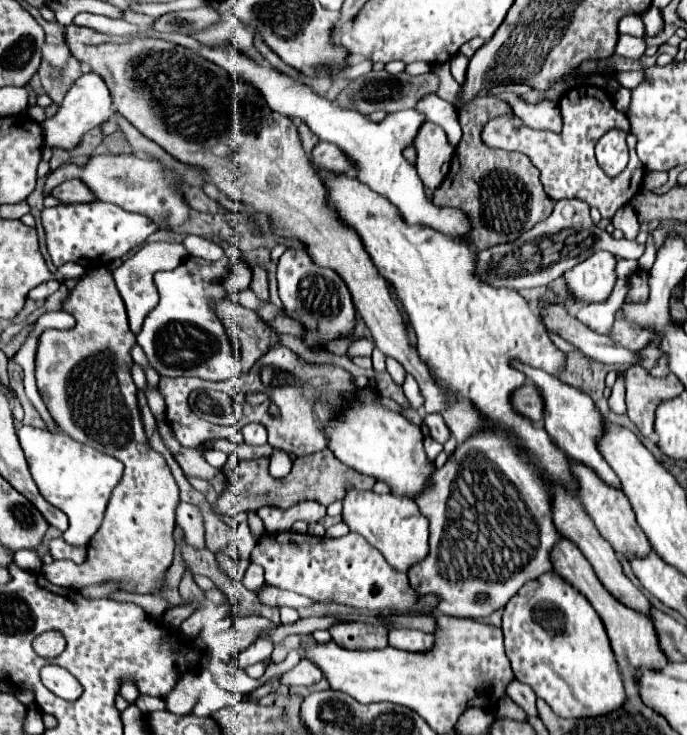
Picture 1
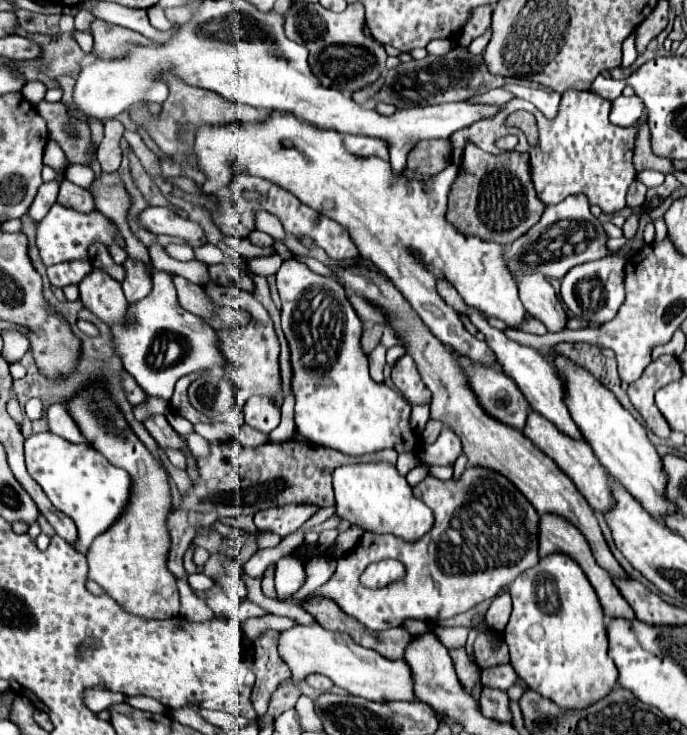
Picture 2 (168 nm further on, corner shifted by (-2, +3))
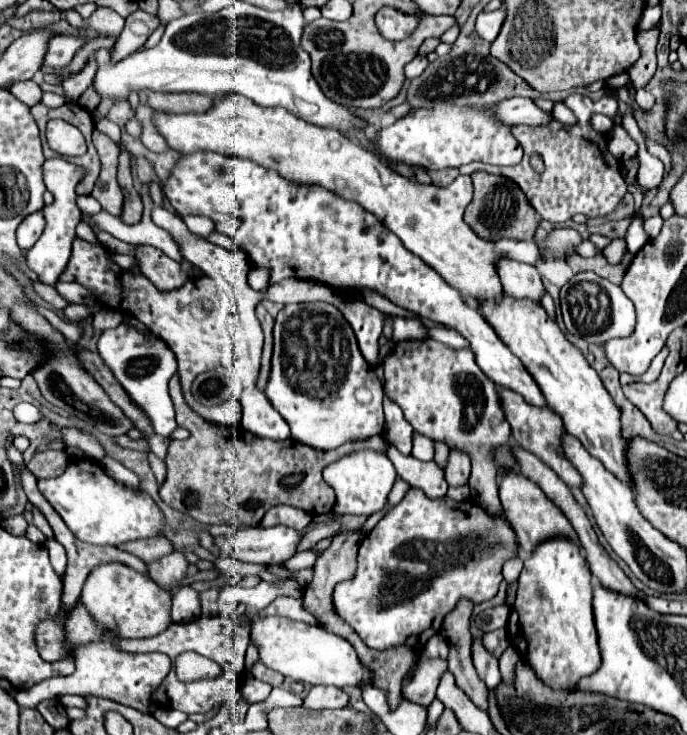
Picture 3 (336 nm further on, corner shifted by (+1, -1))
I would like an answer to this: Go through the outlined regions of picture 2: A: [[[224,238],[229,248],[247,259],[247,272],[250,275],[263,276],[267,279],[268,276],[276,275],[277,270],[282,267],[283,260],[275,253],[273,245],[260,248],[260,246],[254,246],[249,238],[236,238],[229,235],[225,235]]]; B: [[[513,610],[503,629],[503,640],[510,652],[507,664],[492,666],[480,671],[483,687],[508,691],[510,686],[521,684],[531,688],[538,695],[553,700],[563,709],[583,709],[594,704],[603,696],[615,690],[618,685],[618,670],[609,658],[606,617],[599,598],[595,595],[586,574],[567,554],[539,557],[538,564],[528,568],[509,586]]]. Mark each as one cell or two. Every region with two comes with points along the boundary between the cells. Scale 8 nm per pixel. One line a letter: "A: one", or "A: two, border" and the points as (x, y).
A: two, border (274, 253), (260, 256), (247, 259)
B: two, border (510, 663), (517, 675), (526, 687)

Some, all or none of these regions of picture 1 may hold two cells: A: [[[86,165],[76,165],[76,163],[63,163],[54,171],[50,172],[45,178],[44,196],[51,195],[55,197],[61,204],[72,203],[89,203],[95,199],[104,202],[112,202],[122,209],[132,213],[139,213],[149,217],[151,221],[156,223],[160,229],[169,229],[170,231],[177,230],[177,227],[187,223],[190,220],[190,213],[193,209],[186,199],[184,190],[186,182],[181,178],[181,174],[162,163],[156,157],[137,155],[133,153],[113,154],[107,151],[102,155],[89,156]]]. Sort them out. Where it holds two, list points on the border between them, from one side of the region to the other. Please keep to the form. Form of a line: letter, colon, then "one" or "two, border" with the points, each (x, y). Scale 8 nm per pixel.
A: two, border (51, 194), (50, 192), (63, 180), (78, 178), (86, 185), (95, 198)

